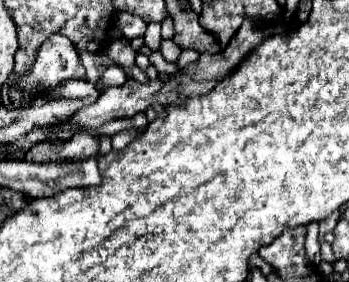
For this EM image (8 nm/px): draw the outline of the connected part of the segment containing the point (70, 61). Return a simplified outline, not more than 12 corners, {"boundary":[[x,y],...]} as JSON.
{"boundary":[[53,34],[17,88],[37,92],[85,78],[73,42]]}

